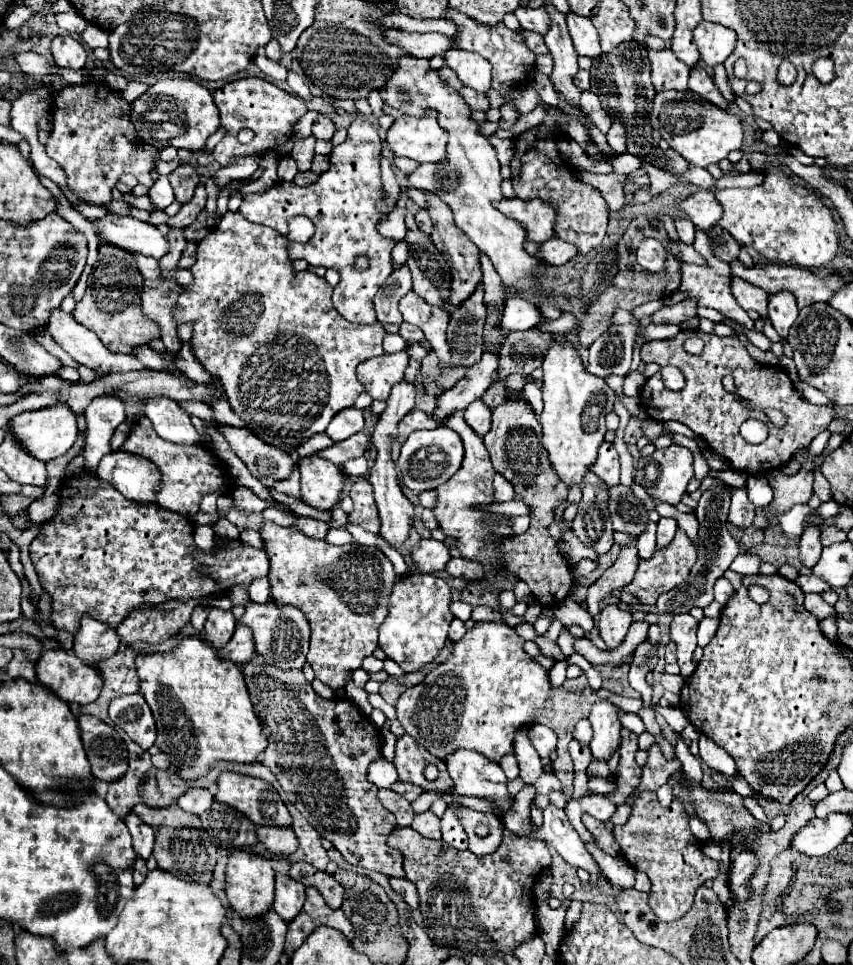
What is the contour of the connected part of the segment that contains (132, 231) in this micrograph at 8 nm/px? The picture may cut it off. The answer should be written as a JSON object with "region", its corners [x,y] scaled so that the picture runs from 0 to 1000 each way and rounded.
{"region":[[[128,223],[116,229],[118,250],[130,250],[142,258],[151,258],[179,268],[189,268],[198,262],[198,252],[189,239],[179,233],[161,229],[156,225]]]}

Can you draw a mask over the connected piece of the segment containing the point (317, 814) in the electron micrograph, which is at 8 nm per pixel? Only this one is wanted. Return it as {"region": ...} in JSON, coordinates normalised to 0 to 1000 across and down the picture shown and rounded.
{"region":[[[304,681],[283,693],[299,739],[304,741],[308,760],[315,766],[315,774],[308,780],[306,791],[322,801],[339,830],[376,863],[376,867],[390,874],[390,878],[402,886],[407,894],[433,903],[444,903],[454,909],[475,911],[472,890],[468,890],[468,886],[454,878],[454,867],[463,857],[463,845],[447,834],[442,828],[442,816],[430,809],[433,791],[447,784],[444,758],[433,749],[428,741],[423,741],[414,728],[404,724],[376,724],[353,695],[327,695],[325,691],[306,689]]]}

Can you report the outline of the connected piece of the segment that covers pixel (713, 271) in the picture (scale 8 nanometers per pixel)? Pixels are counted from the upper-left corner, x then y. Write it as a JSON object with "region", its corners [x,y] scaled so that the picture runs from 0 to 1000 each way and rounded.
{"region":[[[817,239],[812,258],[829,268],[829,275],[826,275],[826,277],[817,277],[817,275],[801,273],[801,275],[798,275],[801,287],[798,287],[798,297],[796,297],[796,302],[805,302],[808,308],[815,308],[815,310],[819,312],[819,316],[826,316],[826,318],[834,318],[834,320],[845,322],[850,331],[864,333],[864,335],[869,335],[873,341],[885,341],[885,333],[876,326],[873,320],[866,318],[866,314],[864,314],[862,308],[857,306],[857,295],[855,295],[855,283],[857,283],[857,281],[852,281],[852,273],[850,273],[850,270],[845,270],[845,268],[841,268],[841,266],[836,264],[836,260],[834,260],[834,248],[829,246],[826,239]]]}

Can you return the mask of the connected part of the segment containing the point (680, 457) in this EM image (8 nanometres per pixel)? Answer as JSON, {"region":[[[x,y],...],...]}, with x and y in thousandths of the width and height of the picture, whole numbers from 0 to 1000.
{"region":[[[787,461],[768,467],[747,480],[744,501],[773,521],[794,523],[812,496],[812,469],[805,463]]]}

